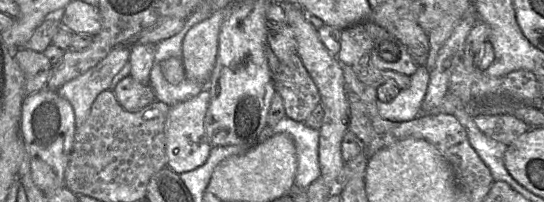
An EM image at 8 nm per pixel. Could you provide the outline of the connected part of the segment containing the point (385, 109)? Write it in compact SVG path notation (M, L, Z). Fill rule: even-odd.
M419 66L411 77L408 88L400 90L390 102L377 100L380 115L392 122L409 121L421 114L421 106L427 92L429 72L425 66Z

